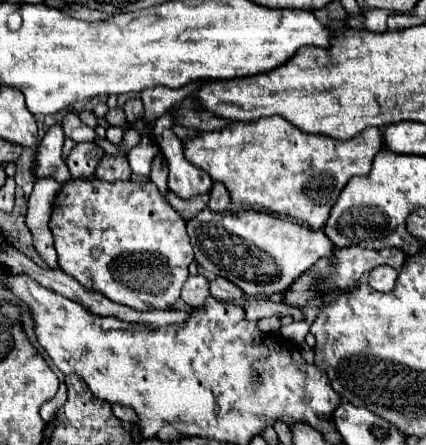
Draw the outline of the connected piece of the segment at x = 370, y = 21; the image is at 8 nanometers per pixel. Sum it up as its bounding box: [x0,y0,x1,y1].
[363,10,389,32]

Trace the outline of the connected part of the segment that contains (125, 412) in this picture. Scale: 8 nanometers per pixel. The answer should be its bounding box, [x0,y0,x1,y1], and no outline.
[113,404,139,424]

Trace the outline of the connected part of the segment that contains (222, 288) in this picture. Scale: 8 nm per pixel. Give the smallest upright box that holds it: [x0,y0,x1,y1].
[209,276,243,302]

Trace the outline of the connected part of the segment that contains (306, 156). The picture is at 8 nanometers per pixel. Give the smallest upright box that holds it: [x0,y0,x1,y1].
[183,116,383,230]

